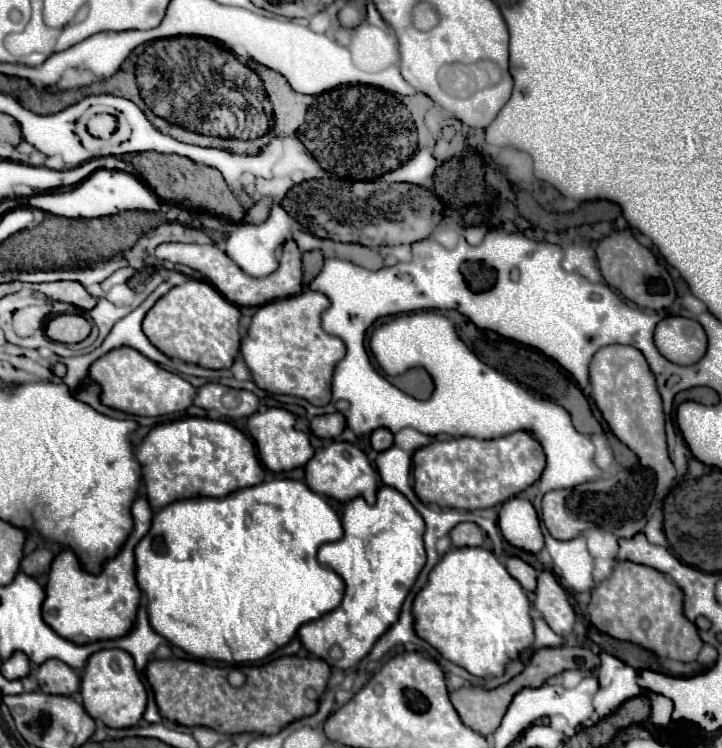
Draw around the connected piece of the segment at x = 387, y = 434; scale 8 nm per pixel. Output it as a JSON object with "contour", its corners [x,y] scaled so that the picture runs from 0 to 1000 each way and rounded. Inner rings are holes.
{"contour":[[[522,574],[514,582],[514,595],[519,603],[533,603],[536,598],[544,595],[544,579],[536,574]]]}

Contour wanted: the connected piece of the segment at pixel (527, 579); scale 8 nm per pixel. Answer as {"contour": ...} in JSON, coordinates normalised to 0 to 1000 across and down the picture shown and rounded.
{"contour":[[[705,745],[699,753],[708,771],[713,771],[727,790],[741,790],[741,761],[719,745]]]}

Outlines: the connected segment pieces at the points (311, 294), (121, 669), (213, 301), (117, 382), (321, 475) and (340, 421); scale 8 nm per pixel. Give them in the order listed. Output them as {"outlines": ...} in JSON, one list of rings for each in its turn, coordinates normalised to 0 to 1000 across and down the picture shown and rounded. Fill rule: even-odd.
{"outlines":[[[[420,389],[414,394],[384,400],[375,405],[367,405],[356,413],[350,421],[342,453],[334,461],[334,475],[350,501],[350,509],[356,517],[373,523],[373,525],[389,525],[389,528],[406,528],[428,536],[431,541],[453,541],[458,536],[458,501],[467,483],[478,477],[478,461],[470,451],[453,448],[445,440],[445,418],[456,410],[456,400],[447,392],[439,389]]],[[[140,868],[120,881],[112,905],[112,926],[118,951],[129,961],[137,961],[148,972],[159,975],[187,969],[198,959],[204,943],[204,924],[193,908],[187,884],[170,868]]],[[[262,373],[226,394],[198,426],[198,445],[237,480],[278,488],[284,493],[317,493],[331,475],[331,410],[317,405],[284,376]]],[[[162,464],[148,475],[137,477],[123,491],[123,509],[140,517],[140,539],[179,552],[179,555],[201,555],[217,557],[231,552],[256,549],[270,531],[270,520],[253,504],[242,499],[231,499],[217,485],[204,480],[198,472],[187,469],[184,464]]],[[[464,590],[456,598],[439,603],[422,622],[422,646],[431,656],[450,662],[453,667],[478,672],[481,667],[489,667],[492,662],[503,662],[508,672],[519,672],[522,632],[508,616],[506,606],[481,590]]],[[[456,552],[436,557],[431,563],[431,576],[445,587],[467,587],[478,574],[478,560],[472,552]]]]}

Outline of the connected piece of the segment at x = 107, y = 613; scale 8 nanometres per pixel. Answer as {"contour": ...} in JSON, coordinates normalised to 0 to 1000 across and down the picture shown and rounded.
{"contour":[[[190,667],[181,678],[184,689],[184,710],[176,726],[165,734],[165,739],[148,747],[134,769],[118,763],[109,745],[98,734],[87,734],[68,763],[68,777],[62,782],[62,803],[60,803],[60,828],[62,833],[87,854],[98,854],[101,860],[129,860],[137,854],[162,854],[176,849],[184,838],[190,809],[193,809],[193,785],[187,779],[187,745],[184,734],[193,721],[209,705],[209,678],[204,667]]]}

